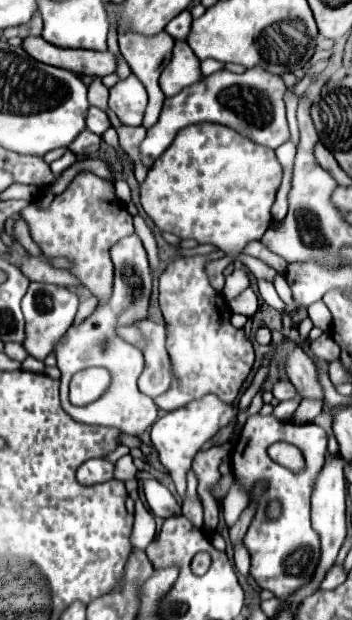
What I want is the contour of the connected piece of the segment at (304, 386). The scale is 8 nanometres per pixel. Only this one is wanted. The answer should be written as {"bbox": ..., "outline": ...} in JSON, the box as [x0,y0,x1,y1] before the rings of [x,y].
{"bbox":[286,347,326,401],"outline":[[[296,347],[288,355],[286,373],[288,373],[292,385],[296,387],[296,391],[302,395],[302,399],[326,401],[324,399],[324,389],[322,389],[320,377],[318,377],[318,367],[314,365],[314,361],[300,347]]]}

